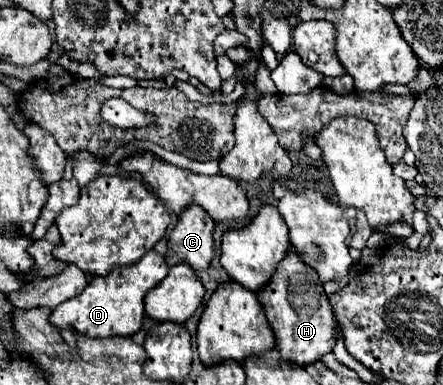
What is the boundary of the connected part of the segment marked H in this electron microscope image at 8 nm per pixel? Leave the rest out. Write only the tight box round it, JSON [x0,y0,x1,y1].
[257,251,337,367]

